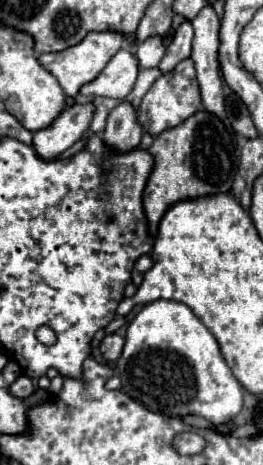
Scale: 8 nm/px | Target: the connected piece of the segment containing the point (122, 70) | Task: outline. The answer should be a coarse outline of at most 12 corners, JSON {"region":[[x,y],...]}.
{"region":[[127,48],[109,60],[79,94],[123,100],[139,64]]}

